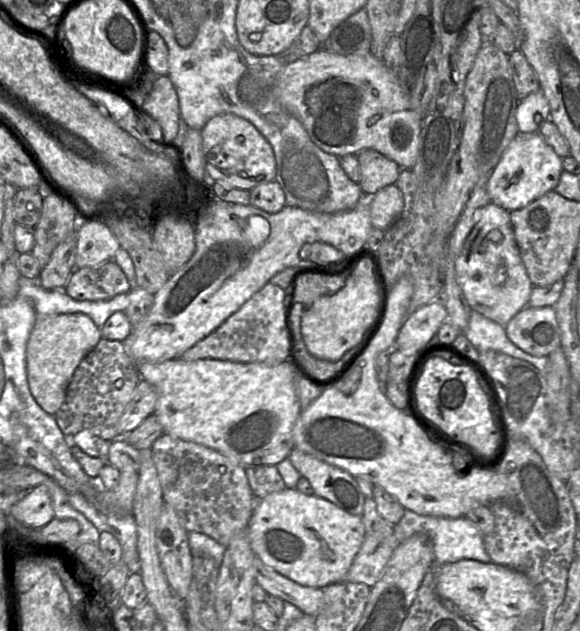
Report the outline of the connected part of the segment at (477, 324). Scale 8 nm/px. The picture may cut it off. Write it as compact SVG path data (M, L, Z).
M471 311L468 326L461 333L465 334L479 352L498 351L525 360L539 371L543 371L548 364L547 357L537 357L526 353L508 338L504 326L476 311Z

